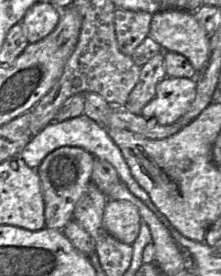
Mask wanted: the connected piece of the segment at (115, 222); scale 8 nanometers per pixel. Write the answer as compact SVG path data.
M108 199L103 220L104 227L112 236L132 245L138 237L142 218L137 207L131 202Z

